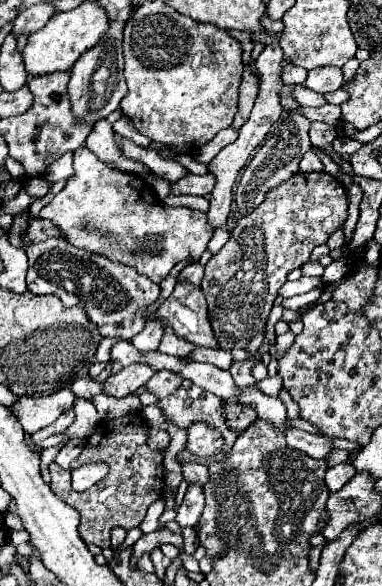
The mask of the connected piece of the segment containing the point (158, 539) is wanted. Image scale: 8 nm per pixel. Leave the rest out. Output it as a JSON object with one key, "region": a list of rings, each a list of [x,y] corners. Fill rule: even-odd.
{"region":[[[159,528],[159,530],[151,532],[151,534],[145,534],[145,536],[133,546],[133,564],[137,564],[137,560],[139,560],[145,552],[151,552],[151,550],[163,546],[163,544],[173,544],[175,548],[181,550],[181,554],[185,554],[185,550],[183,550],[183,536],[181,536],[181,534],[175,534],[175,532],[167,530],[167,528]]]}

